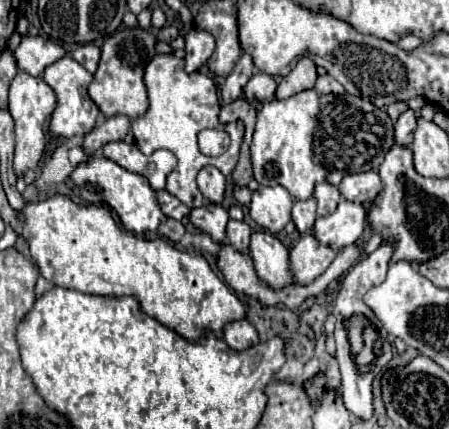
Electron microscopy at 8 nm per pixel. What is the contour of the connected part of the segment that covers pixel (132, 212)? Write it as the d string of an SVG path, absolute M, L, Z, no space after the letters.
M93 157L89 163L81 163L69 175L71 187L81 187L81 199L95 205L109 205L121 219L123 227L131 233L147 233L157 231L157 227L165 221L163 211L159 209L155 191L149 187L149 181L143 175L131 173L117 163L105 157Z

